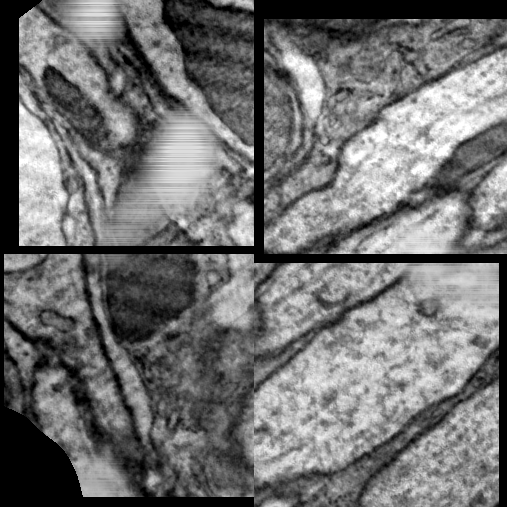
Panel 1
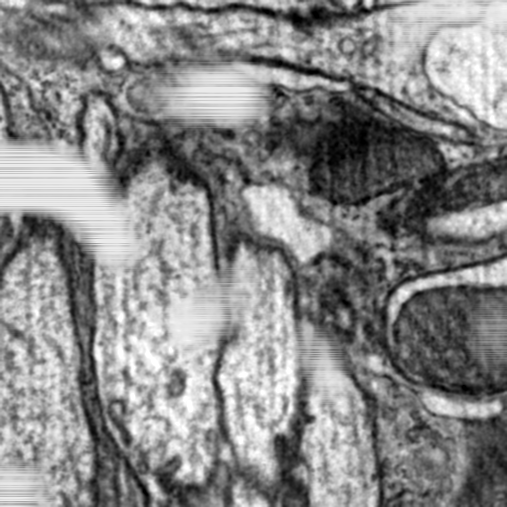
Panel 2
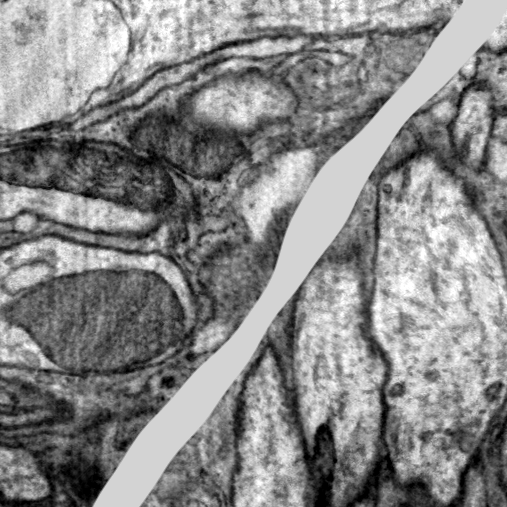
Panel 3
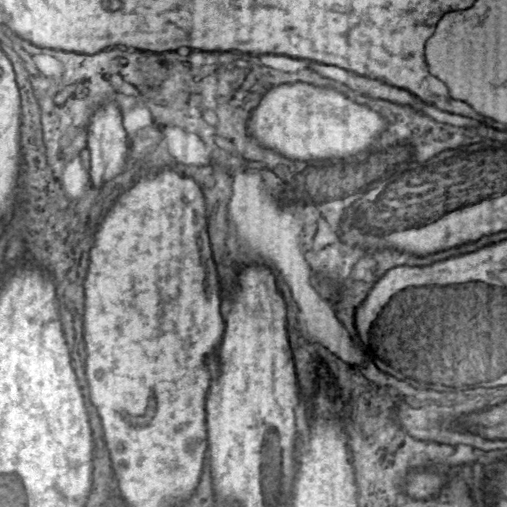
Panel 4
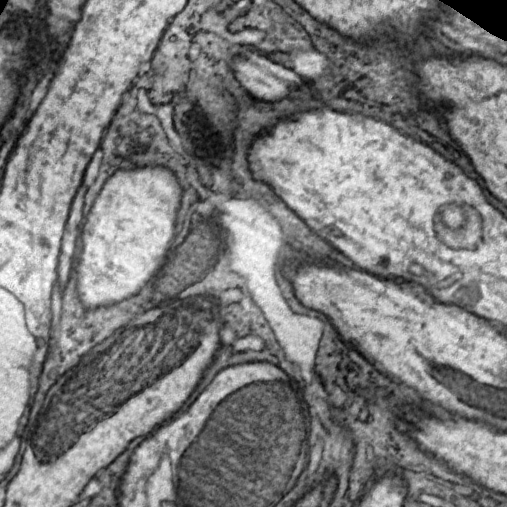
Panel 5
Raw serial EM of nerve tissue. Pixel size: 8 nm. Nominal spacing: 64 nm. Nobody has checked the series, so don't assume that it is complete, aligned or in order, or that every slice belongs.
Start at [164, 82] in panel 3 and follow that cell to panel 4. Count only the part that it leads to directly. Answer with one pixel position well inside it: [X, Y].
[371, 88]

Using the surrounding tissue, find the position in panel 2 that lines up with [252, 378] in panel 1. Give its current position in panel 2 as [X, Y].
[212, 174]

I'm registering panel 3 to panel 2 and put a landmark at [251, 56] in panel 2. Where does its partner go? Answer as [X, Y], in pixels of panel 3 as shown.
[301, 25]

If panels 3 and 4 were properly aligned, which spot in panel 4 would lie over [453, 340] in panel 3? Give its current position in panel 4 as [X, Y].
[148, 327]

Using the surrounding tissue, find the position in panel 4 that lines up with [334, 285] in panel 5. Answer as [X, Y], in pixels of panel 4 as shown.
[250, 328]

